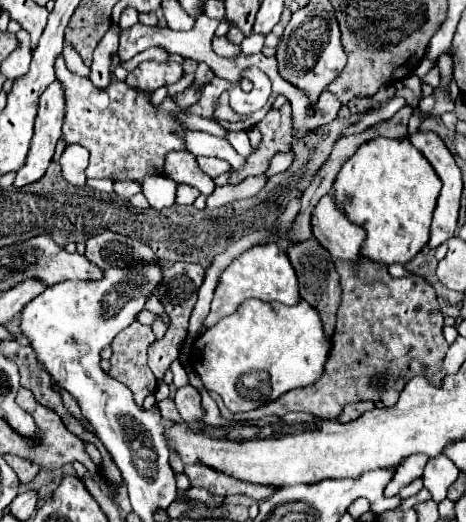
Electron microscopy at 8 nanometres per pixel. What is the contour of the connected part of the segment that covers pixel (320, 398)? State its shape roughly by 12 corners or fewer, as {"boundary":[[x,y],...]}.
{"boundary":[[336,263],[342,303],[318,381],[243,422],[338,419],[394,405],[412,377],[440,385],[450,345],[422,277]]}

